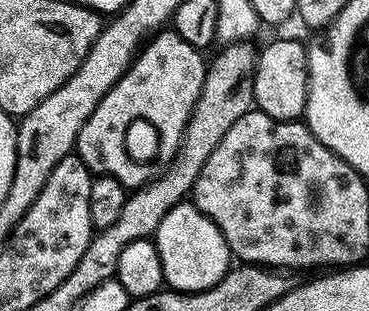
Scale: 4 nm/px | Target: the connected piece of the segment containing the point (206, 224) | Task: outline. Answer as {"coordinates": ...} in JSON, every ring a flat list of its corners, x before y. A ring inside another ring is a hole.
{"coordinates":[[182,202,163,214,155,233,165,284,174,292,205,292,229,273,231,253,219,226,191,202]]}

